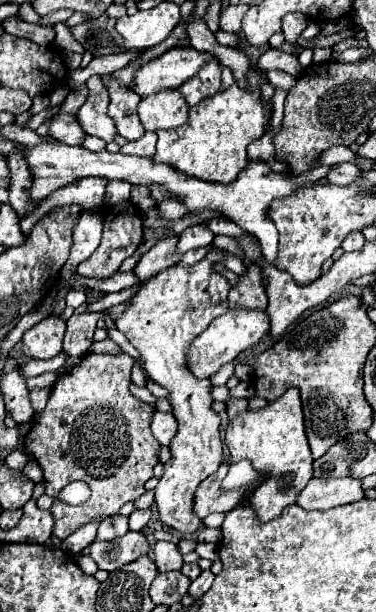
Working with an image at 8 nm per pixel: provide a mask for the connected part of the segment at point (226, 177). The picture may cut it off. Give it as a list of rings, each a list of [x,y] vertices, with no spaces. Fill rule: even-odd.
[[[250,68],[248,82],[252,92],[244,92],[234,84],[228,90],[204,98],[196,106],[192,106],[186,124],[182,124],[180,128],[158,130],[158,146],[152,160],[156,164],[168,164],[188,178],[218,184],[234,182],[246,168],[248,144],[264,134],[268,122],[268,110],[260,102],[260,84],[266,82],[264,72],[256,72],[254,68]]]

